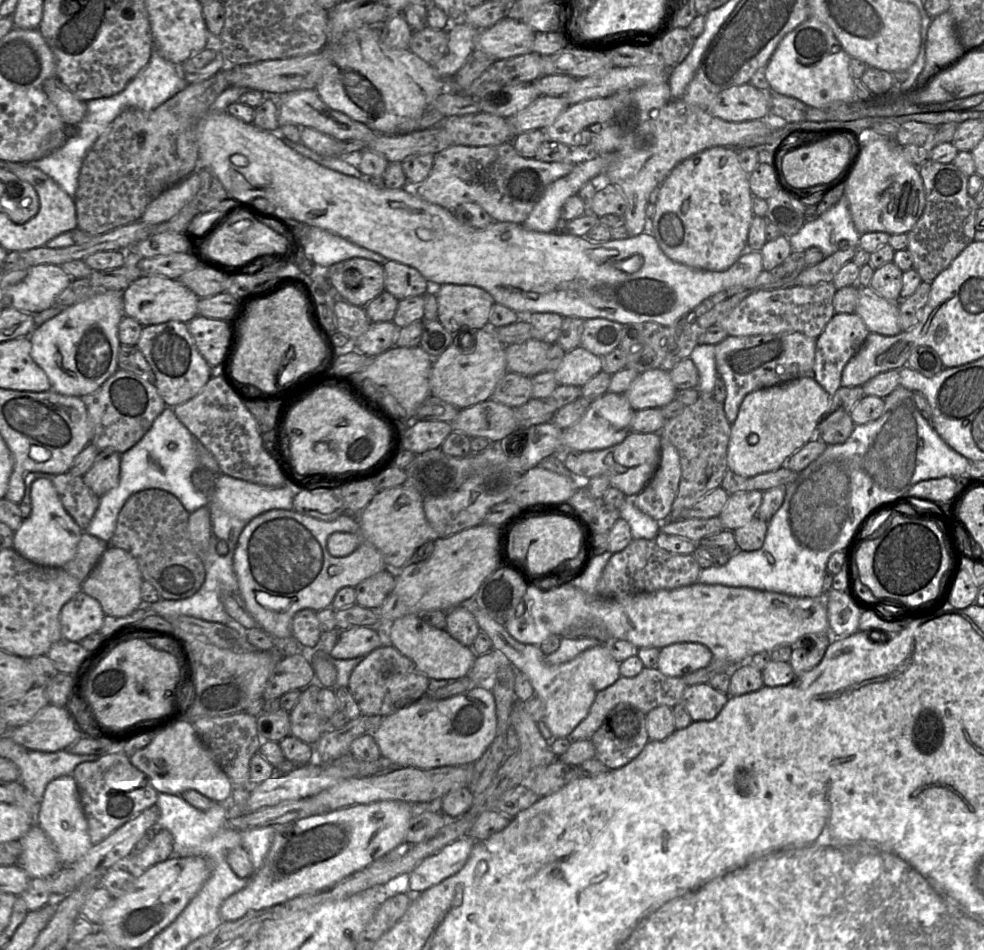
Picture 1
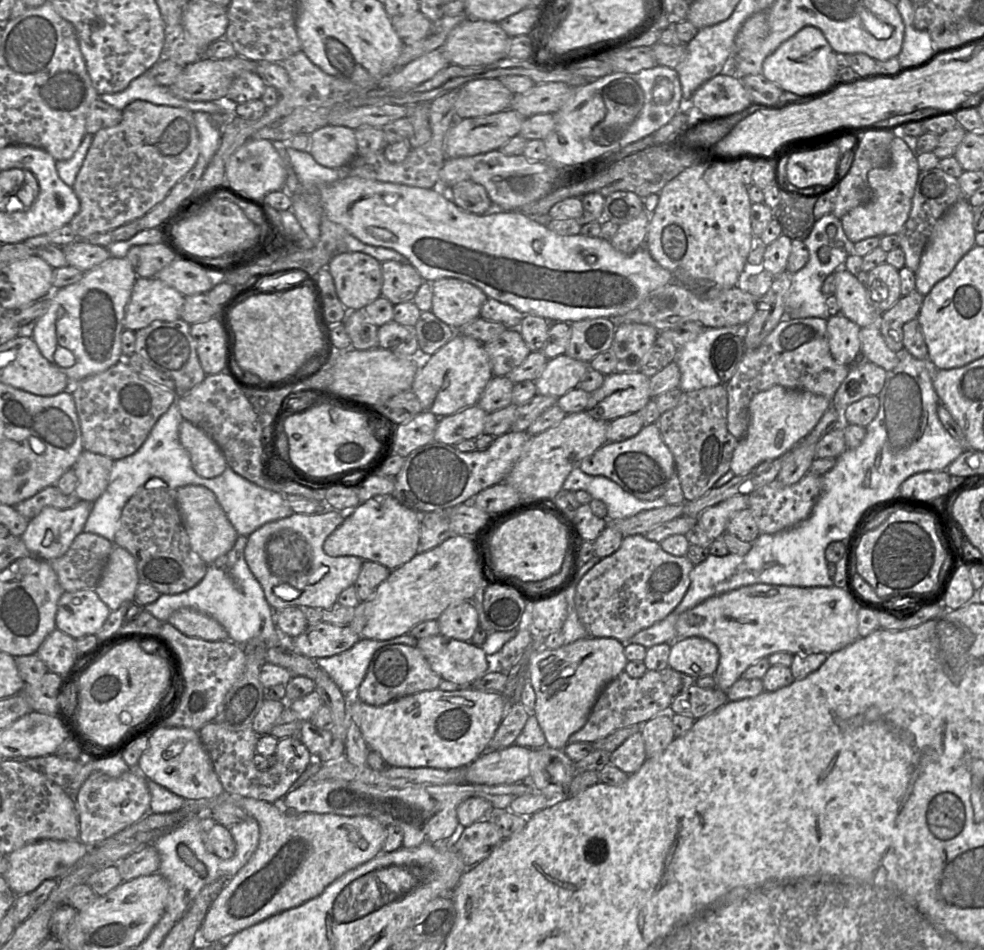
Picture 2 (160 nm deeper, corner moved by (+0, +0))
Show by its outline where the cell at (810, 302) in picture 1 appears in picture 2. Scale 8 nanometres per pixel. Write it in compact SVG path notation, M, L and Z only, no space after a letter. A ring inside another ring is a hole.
M672 282L652 291L637 308L624 316L608 319L613 320L617 327L623 323L639 323L651 325L658 331L687 322L700 323L703 327L712 328L745 326L756 313L759 299L739 286L722 292L714 299L702 299L688 288Z

